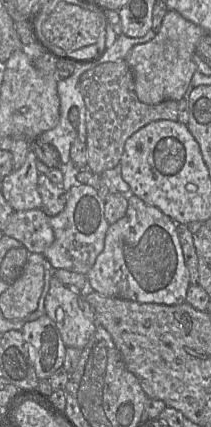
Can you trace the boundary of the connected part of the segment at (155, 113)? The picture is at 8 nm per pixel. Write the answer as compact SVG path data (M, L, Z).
M124 59L102 63L86 71L79 80L86 107L87 168L102 174L120 164L127 139L145 125L158 120L178 120L178 102L147 105L138 100L133 73Z

